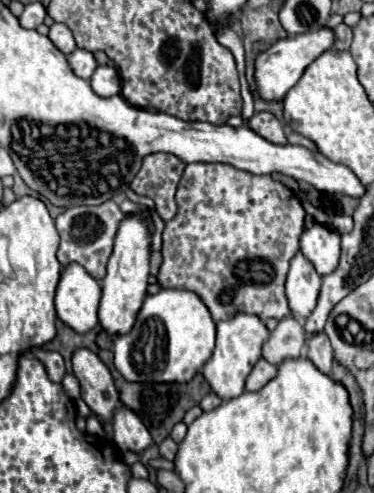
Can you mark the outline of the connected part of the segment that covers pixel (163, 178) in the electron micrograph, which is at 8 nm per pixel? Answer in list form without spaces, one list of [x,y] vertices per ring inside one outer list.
[[[156,152],[148,154],[142,160],[140,172],[130,182],[130,188],[140,194],[148,196],[156,204],[156,212],[164,222],[170,222],[176,216],[176,186],[184,174],[186,162],[182,162],[178,156]]]

